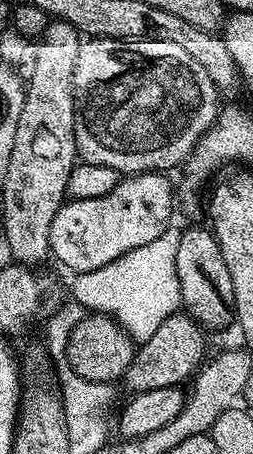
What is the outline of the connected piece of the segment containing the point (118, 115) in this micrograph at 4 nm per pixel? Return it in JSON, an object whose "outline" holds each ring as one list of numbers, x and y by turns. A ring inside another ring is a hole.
{"outline":[[86,39,75,58,73,97,78,157,87,164,111,166,119,174,164,173,169,170,165,168,184,165,219,111,219,93,207,70,172,42]]}

